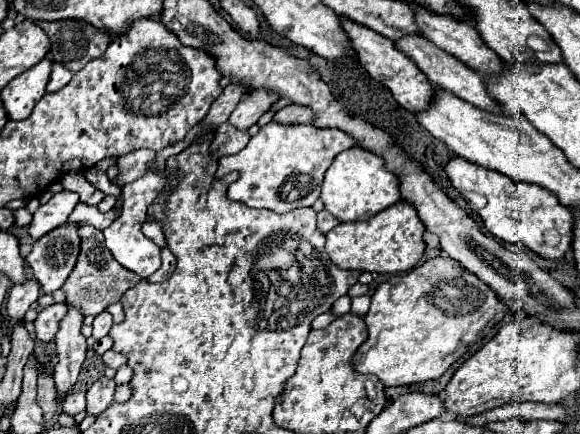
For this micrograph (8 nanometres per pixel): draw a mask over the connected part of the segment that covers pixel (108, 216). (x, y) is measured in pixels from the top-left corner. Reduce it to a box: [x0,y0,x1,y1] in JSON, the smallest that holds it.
[69,202,119,230]

